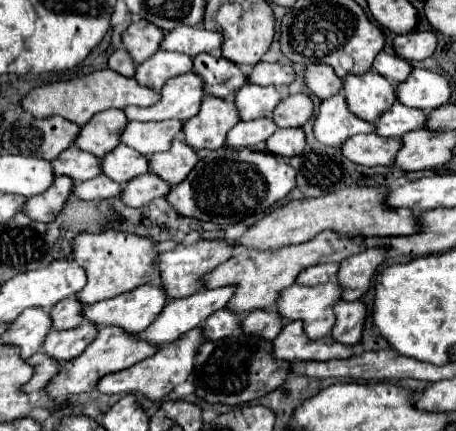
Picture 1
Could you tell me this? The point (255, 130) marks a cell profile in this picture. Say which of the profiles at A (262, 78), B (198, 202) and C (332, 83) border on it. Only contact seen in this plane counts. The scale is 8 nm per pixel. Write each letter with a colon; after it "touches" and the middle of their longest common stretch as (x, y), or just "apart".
A: apart
B: touches (240, 148)
C: apart

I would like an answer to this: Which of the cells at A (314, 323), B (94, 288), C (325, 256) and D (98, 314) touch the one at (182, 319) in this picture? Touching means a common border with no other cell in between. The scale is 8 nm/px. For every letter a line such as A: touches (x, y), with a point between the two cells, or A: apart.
A: apart
B: apart
C: touches (223, 286)
D: touches (153, 320)

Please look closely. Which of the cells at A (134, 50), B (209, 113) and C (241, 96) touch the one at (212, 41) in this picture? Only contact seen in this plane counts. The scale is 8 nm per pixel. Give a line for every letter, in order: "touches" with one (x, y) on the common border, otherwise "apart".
A: touches (161, 40)
B: apart
C: apart

